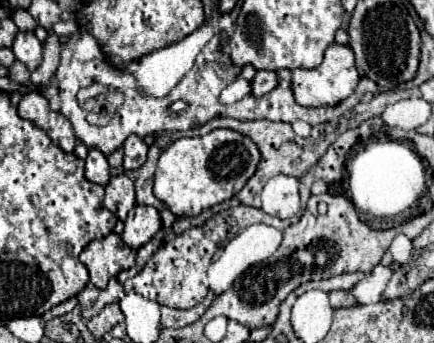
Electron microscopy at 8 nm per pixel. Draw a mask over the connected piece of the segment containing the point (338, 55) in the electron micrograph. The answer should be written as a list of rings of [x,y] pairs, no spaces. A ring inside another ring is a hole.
[[[334,42],[328,46],[324,60],[318,68],[292,70],[292,92],[294,92],[294,98],[298,100],[298,104],[308,106],[308,108],[310,106],[324,106],[324,104],[338,104],[340,100],[348,98],[354,92],[358,80],[360,80],[360,76],[358,76],[358,70],[354,66],[352,48]]]

